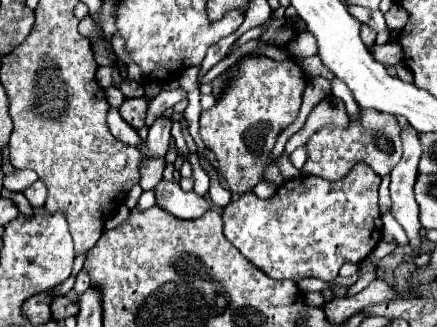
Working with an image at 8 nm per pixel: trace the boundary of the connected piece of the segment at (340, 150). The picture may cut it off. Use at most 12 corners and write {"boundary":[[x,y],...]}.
{"boundary":[[361,110],[361,124],[309,138],[301,170],[341,180],[355,162],[379,176],[403,154],[391,114]]}

